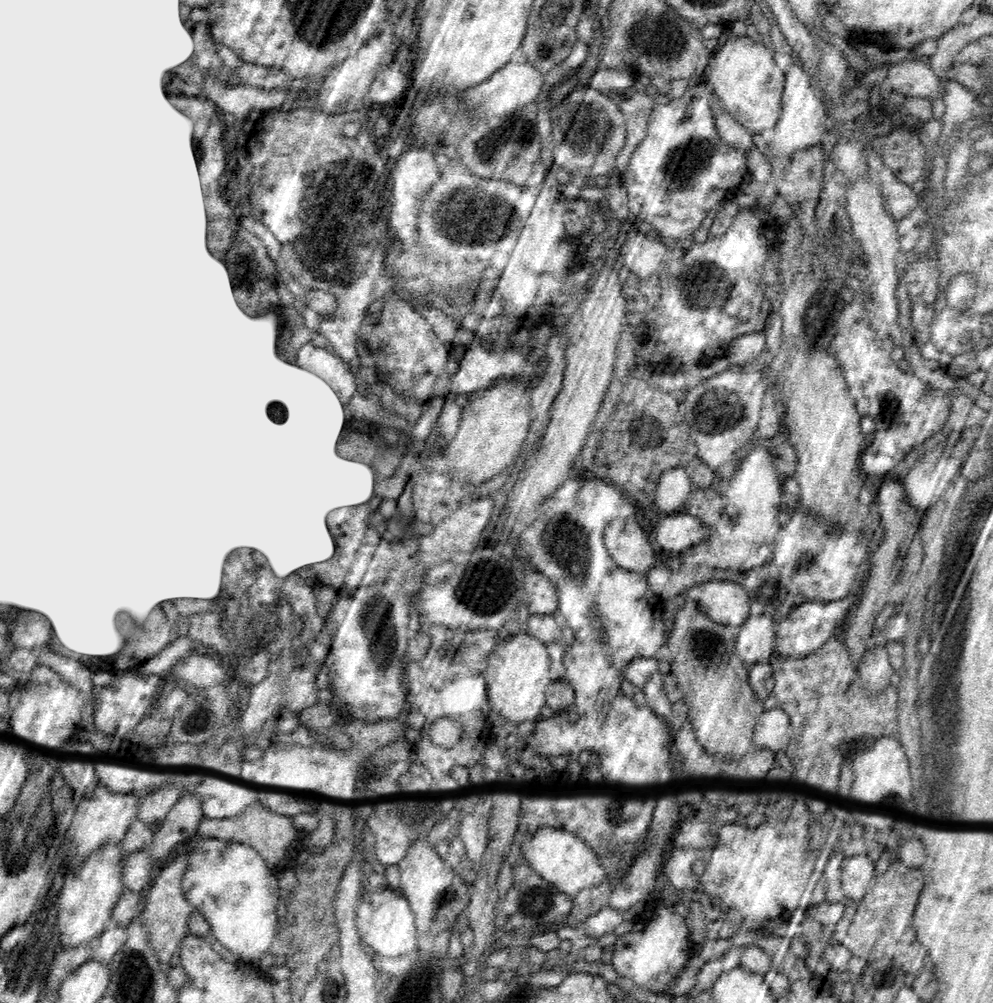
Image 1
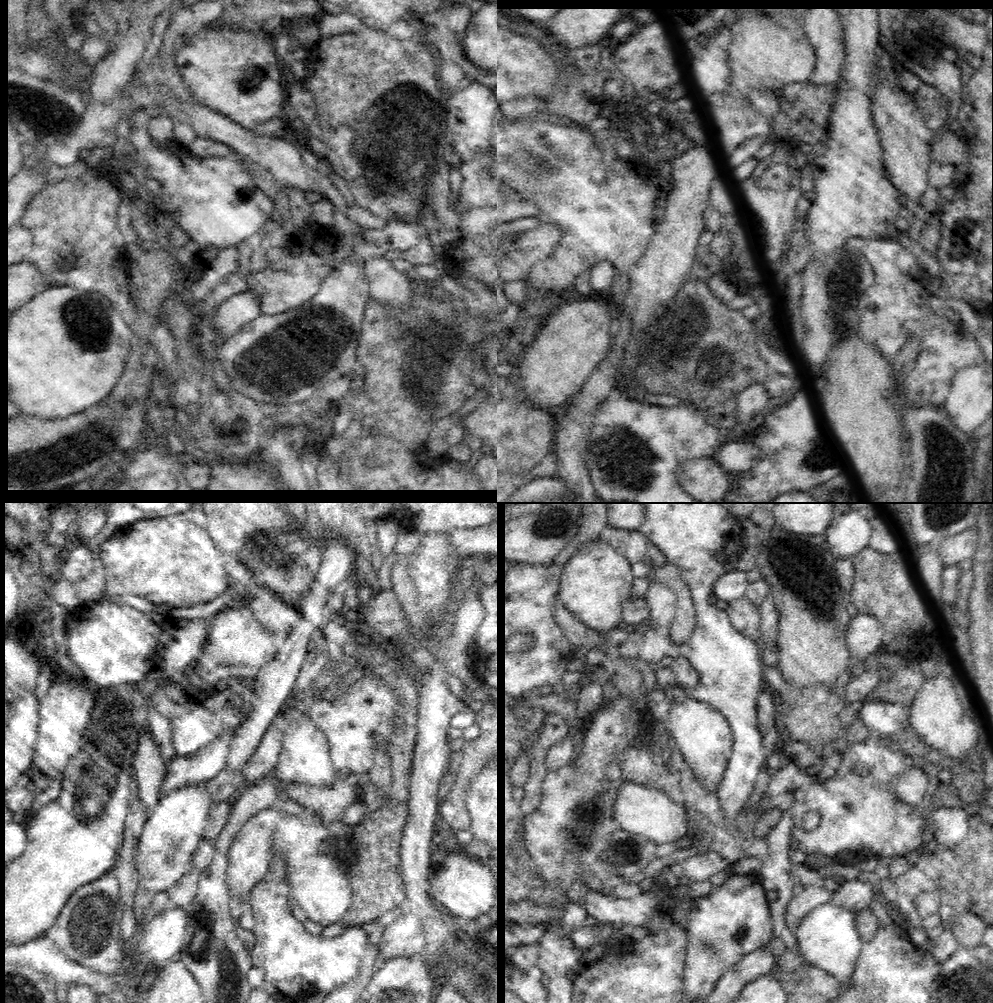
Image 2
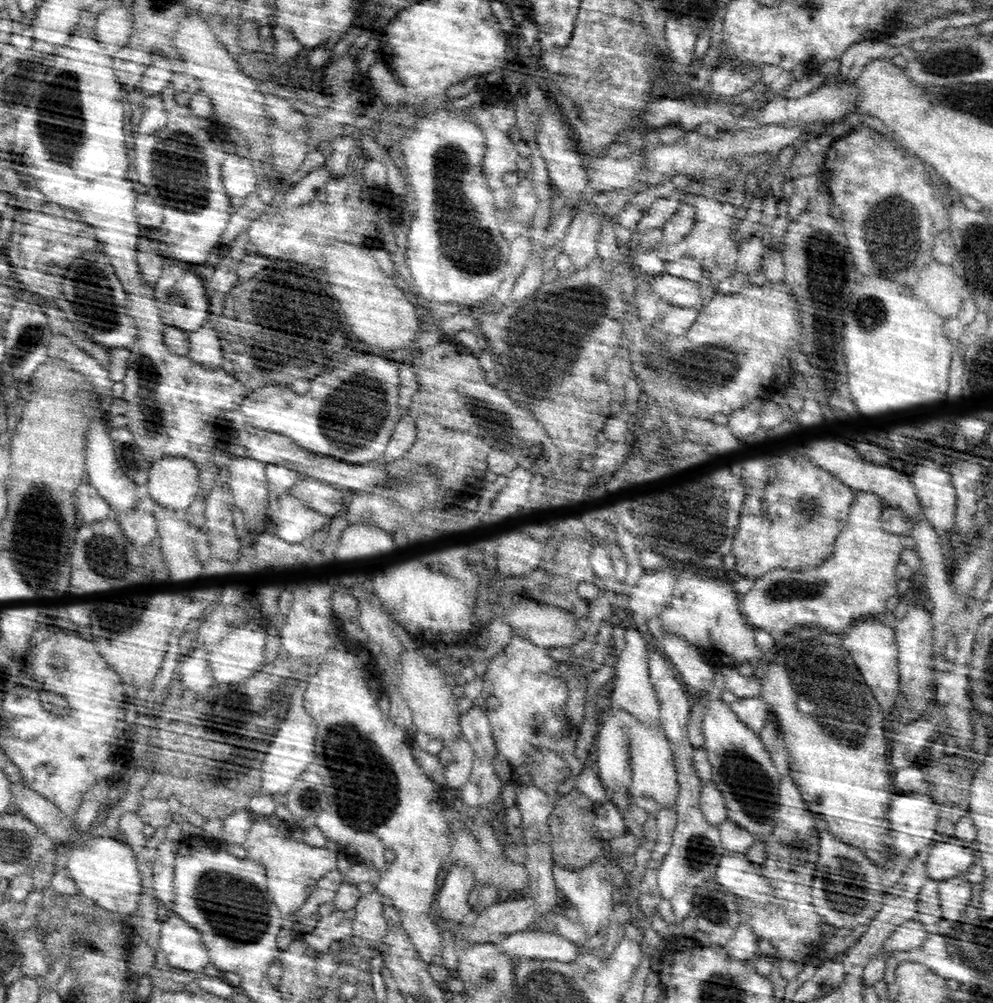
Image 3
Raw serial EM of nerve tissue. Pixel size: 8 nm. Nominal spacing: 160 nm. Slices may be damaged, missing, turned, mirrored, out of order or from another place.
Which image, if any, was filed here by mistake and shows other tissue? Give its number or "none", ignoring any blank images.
none

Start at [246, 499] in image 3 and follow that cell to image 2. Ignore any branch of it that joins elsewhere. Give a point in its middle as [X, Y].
[704, 479]

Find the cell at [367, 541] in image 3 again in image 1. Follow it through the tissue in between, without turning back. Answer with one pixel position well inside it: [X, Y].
[517, 674]

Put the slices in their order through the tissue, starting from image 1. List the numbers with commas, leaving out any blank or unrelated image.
1, 2, 3

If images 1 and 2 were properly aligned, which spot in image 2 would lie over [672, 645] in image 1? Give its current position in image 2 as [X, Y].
[756, 556]

